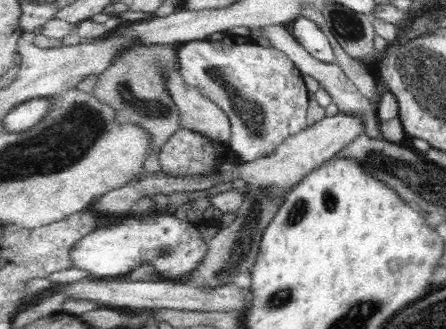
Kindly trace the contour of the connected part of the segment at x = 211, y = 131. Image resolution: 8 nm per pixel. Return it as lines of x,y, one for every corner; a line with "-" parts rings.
174,71
170,82
170,93
182,109
184,123
181,128
192,128
206,136
226,143
231,137
231,120
213,100
186,84
180,71

